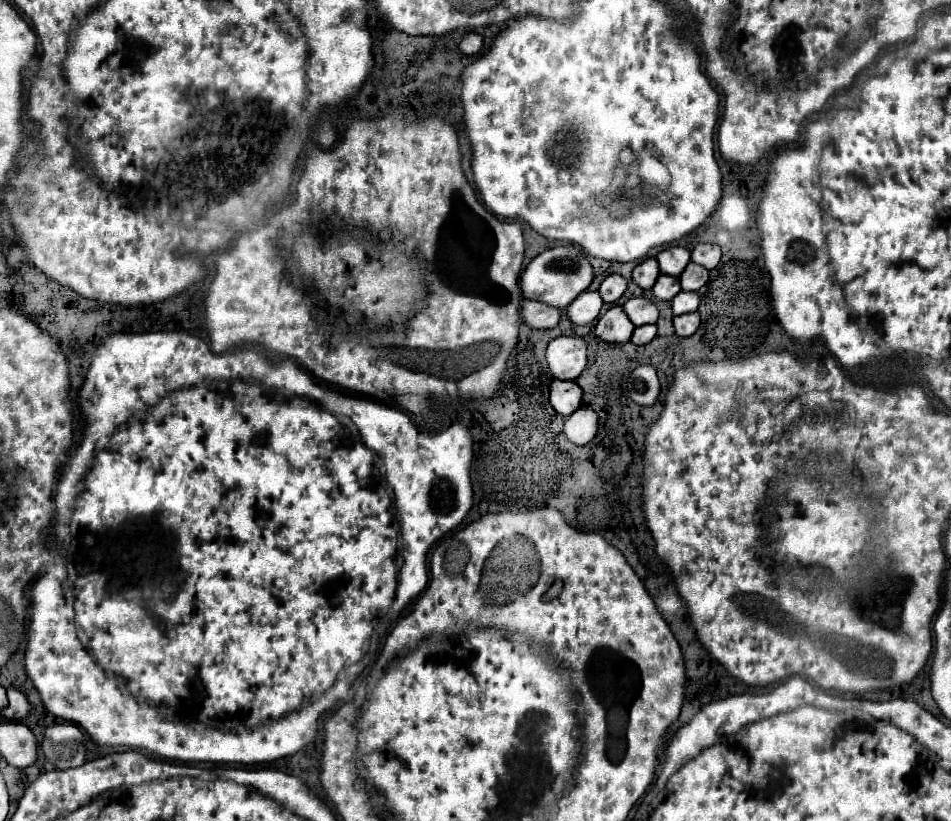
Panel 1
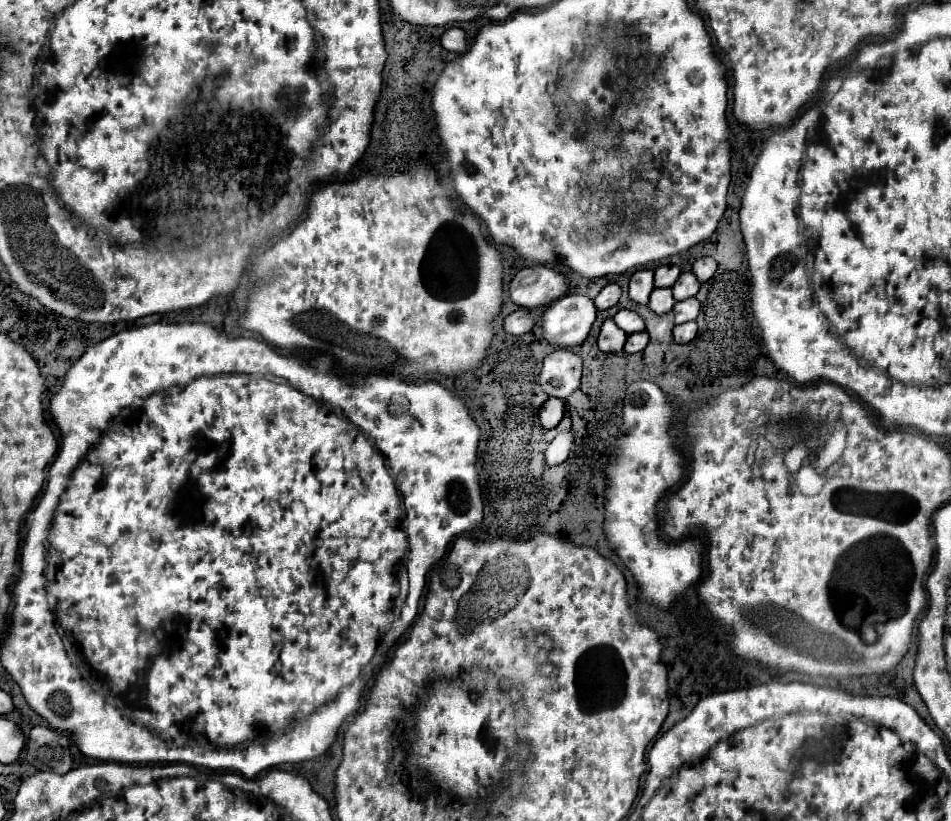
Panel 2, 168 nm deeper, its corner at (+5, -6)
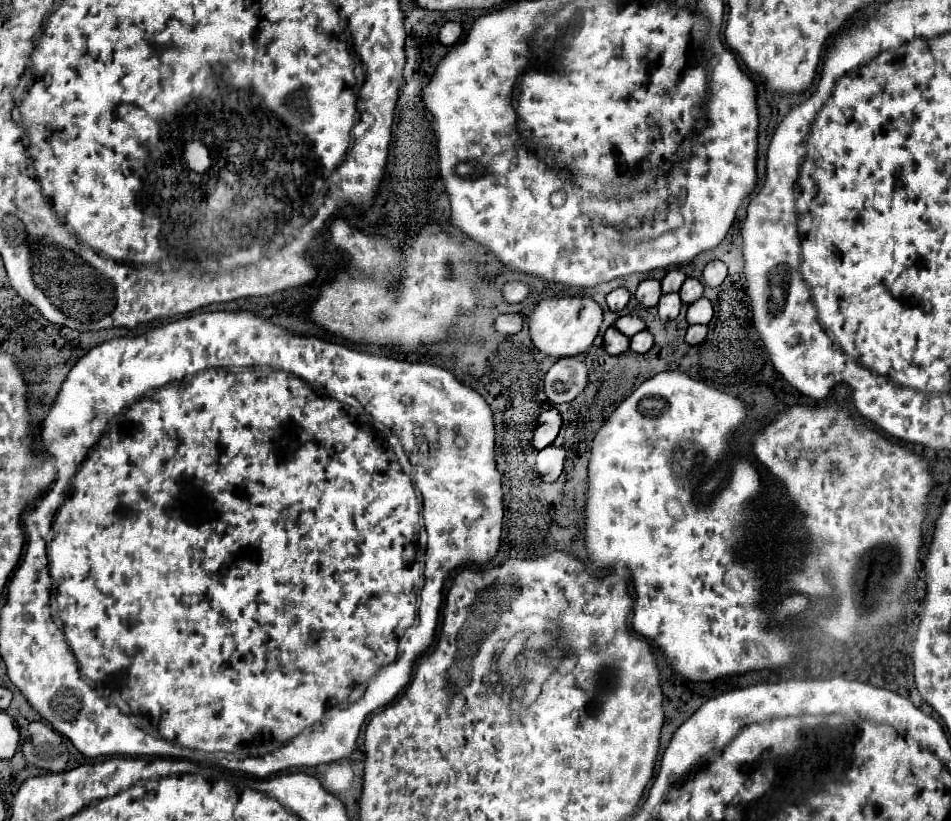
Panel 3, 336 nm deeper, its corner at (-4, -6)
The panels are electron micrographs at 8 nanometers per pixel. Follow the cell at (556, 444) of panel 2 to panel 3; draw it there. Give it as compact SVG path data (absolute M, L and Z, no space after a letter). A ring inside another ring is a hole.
M546 447L542 451L538 451L536 455L536 471L542 475L542 479L546 483L552 483L560 477L562 467L564 467L564 449L562 447Z

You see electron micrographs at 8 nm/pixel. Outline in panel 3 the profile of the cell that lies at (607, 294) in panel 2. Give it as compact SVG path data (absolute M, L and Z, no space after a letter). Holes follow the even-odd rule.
M614 289L614 291L610 291L608 297L606 297L610 311L622 311L622 309L626 307L628 299L630 299L630 293L628 293L626 289Z

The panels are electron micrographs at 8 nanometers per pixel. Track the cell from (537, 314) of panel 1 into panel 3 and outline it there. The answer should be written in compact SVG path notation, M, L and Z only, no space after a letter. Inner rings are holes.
M498 315L494 319L494 329L502 335L514 335L522 329L522 317L520 315Z

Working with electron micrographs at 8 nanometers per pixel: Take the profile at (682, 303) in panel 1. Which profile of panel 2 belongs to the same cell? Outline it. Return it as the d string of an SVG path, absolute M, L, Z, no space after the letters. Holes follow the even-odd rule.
M695 297L691 299L683 299L683 301L677 301L675 307L673 307L673 313L675 313L675 323L687 323L687 321L693 321L697 315L699 315L699 301Z

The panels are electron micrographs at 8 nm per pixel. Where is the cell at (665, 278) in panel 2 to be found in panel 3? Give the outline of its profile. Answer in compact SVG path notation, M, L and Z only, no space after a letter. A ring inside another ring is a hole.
M670 271L664 279L662 279L662 293L672 293L672 291L678 291L684 283L686 275L682 271Z

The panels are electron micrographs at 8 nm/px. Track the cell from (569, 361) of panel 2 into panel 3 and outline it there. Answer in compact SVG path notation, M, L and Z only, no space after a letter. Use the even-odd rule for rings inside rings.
M576 357L558 359L544 377L544 393L552 403L570 403L588 383L588 369Z

